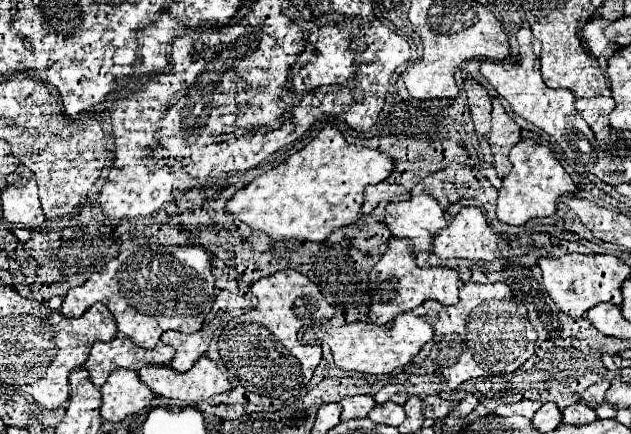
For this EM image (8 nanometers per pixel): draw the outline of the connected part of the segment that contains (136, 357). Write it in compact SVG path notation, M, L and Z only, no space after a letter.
M115 338L111 342L95 342L85 368L91 374L91 382L95 386L103 386L115 368L141 370L149 364L171 366L173 356L175 350L167 344L157 344L153 350L145 350L135 346L129 338Z

